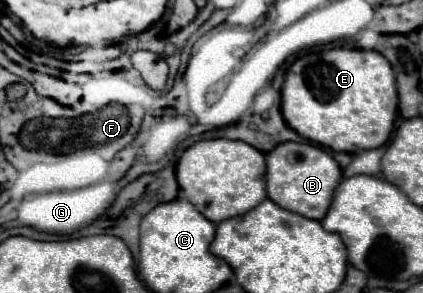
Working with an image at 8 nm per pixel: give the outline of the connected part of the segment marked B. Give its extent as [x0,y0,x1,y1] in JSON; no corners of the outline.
[266,142,342,220]

